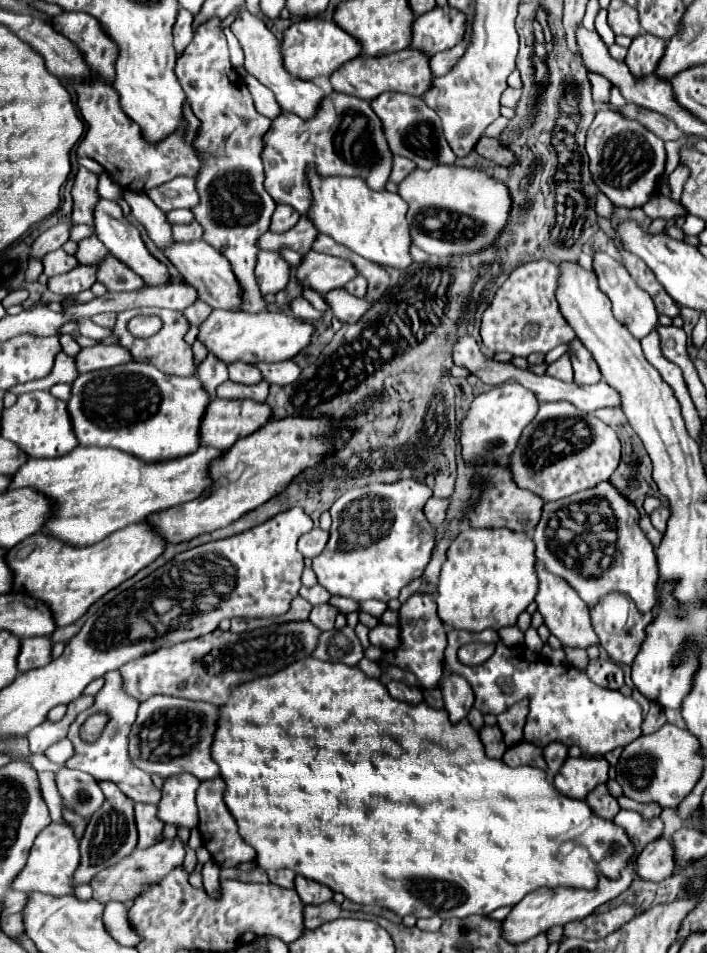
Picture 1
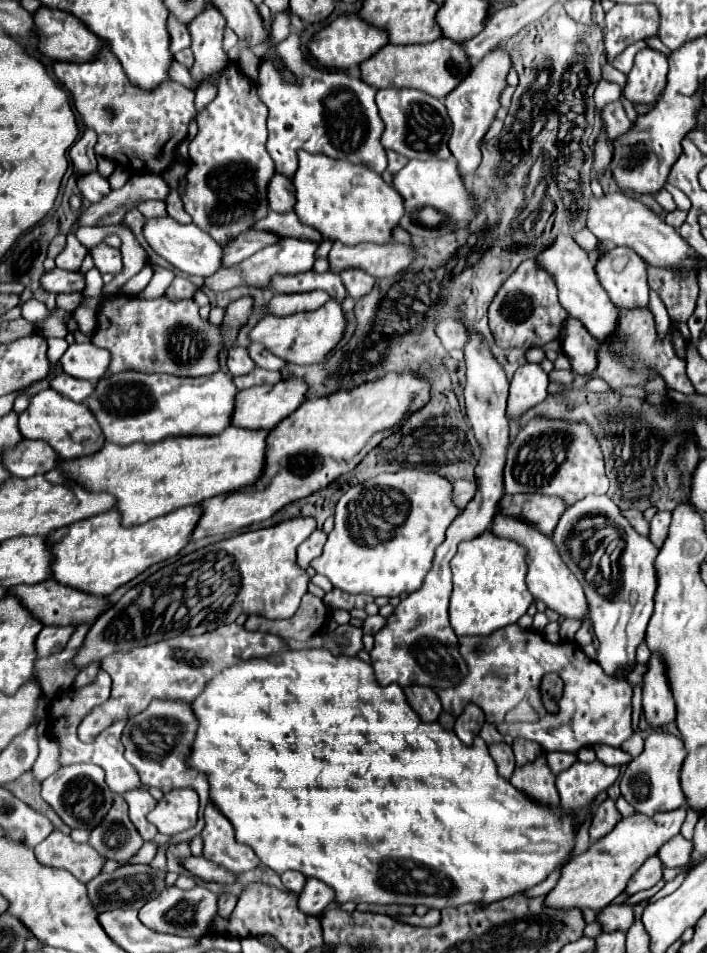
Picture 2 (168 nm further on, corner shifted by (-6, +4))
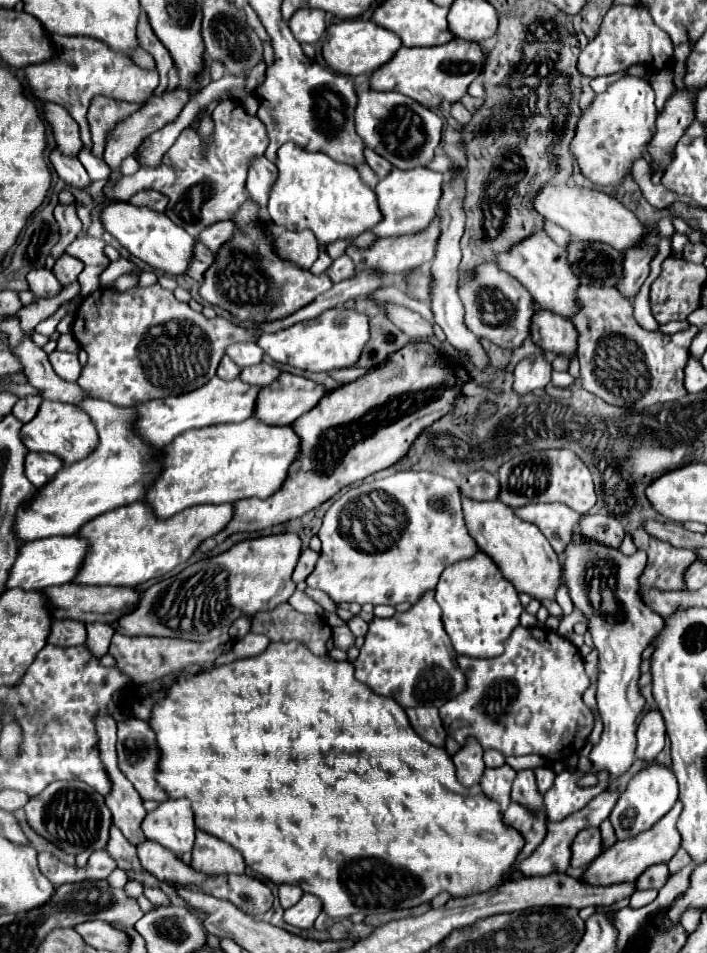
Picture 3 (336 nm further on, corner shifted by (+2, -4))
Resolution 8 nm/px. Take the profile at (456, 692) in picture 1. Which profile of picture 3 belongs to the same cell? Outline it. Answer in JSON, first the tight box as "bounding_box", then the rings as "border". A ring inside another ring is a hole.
{"bounding_box":[453,739,485,787],"border":[[[475,739],[467,741],[467,745],[453,757],[453,763],[457,767],[457,779],[461,785],[473,787],[481,781],[485,763],[483,763],[483,749]]]}

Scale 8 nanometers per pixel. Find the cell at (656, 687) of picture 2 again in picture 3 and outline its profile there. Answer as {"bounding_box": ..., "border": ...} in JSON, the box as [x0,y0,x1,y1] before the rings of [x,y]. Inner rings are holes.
{"bounding_box":[635,711,665,763],"border":[[[649,711],[645,713],[637,729],[635,757],[643,763],[651,763],[661,753],[663,745],[665,745],[665,721],[661,713]]]}

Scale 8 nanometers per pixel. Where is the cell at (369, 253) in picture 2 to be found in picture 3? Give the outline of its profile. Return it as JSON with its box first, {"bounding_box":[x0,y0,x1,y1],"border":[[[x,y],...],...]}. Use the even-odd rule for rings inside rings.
{"bounding_box":[347,217,439,275],"border":[[[435,217],[429,223],[429,229],[425,229],[425,233],[413,233],[413,237],[387,237],[387,239],[377,239],[375,243],[371,243],[369,247],[361,249],[361,247],[349,247],[347,255],[353,259],[355,269],[363,271],[363,269],[379,269],[383,273],[393,273],[393,275],[403,275],[411,269],[429,265],[435,257],[437,251],[437,241],[439,241],[439,217]]]}

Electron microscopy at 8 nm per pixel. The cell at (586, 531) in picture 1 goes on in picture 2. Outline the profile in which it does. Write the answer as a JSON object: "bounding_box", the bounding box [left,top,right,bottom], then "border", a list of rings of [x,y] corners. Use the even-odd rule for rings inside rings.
{"bounding_box":[551,495,659,675],"border":[[[589,495],[577,505],[571,505],[561,515],[561,521],[557,523],[557,529],[551,533],[551,541],[557,545],[561,559],[567,563],[567,567],[573,571],[573,575],[581,581],[585,595],[589,599],[591,607],[591,621],[593,631],[599,639],[599,651],[597,651],[597,663],[605,669],[607,675],[613,675],[617,667],[633,669],[635,663],[635,649],[645,639],[645,629],[649,623],[649,617],[653,615],[653,593],[657,589],[657,577],[653,561],[659,553],[659,549],[649,541],[649,537],[639,535],[625,517],[621,517],[621,509],[613,505],[613,501],[607,495]],[[603,583],[615,585],[615,589],[607,595],[599,593],[597,587]]]}

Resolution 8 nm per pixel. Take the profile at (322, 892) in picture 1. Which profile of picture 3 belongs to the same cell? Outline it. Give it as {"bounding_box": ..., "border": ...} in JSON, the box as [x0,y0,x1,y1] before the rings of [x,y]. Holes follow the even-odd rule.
{"bounding_box":[283,895,323,929],"border":[[[303,895],[297,905],[293,905],[291,909],[285,911],[283,919],[285,919],[285,923],[289,923],[293,927],[311,929],[321,911],[323,911],[321,899],[317,899],[315,895]]]}

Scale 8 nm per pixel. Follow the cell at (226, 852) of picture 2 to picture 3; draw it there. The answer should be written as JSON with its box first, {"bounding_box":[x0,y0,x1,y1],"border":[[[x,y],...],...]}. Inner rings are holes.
{"bounding_box":[191,831,245,875],"border":[[[197,831],[191,867],[205,875],[241,875],[245,871],[245,863],[239,851],[203,831]]]}

